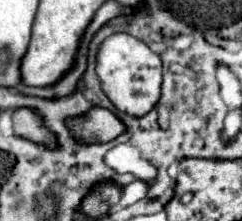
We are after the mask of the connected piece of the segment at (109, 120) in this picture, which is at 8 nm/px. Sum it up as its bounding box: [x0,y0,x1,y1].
[69,107,127,143]

